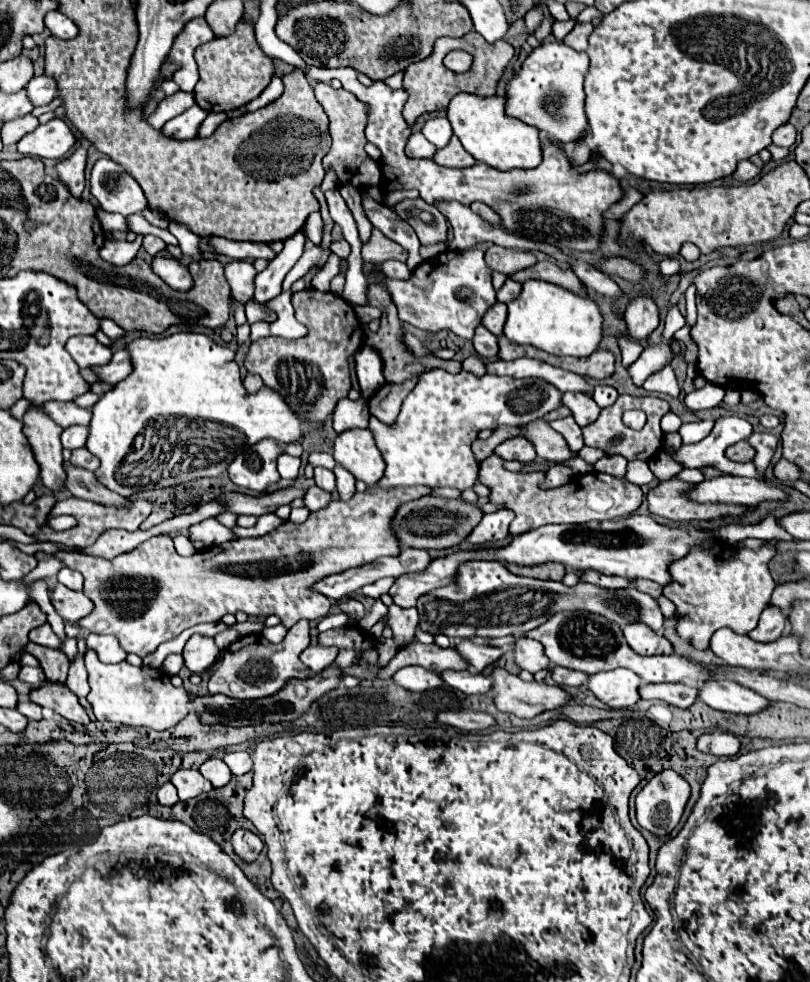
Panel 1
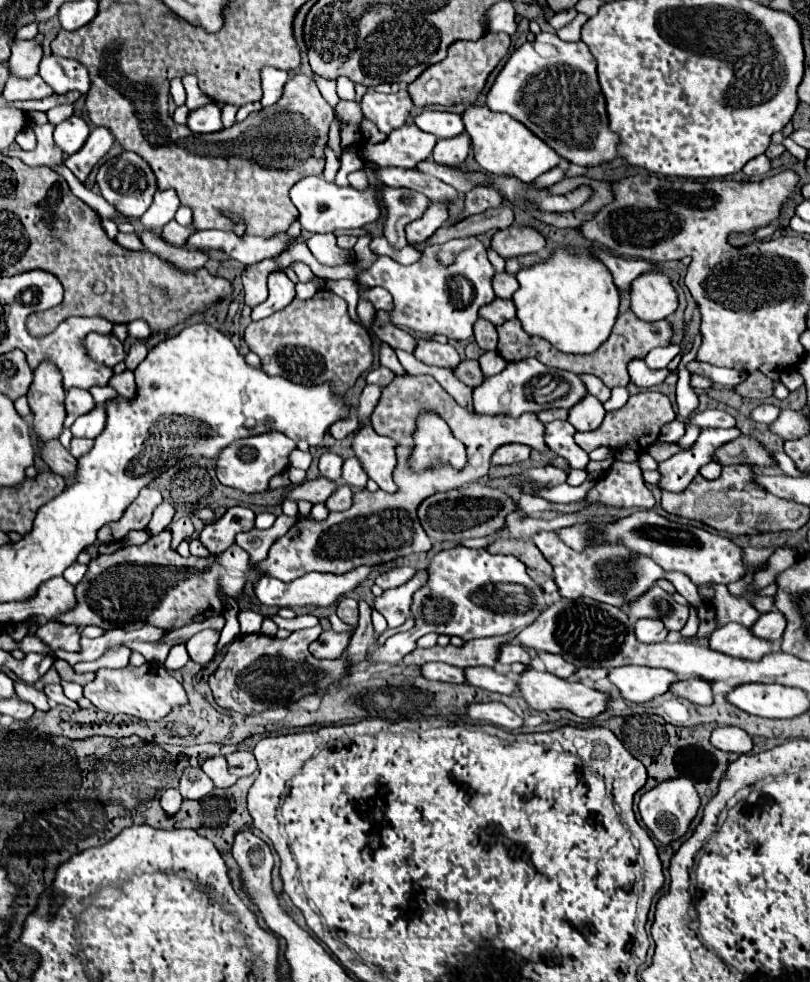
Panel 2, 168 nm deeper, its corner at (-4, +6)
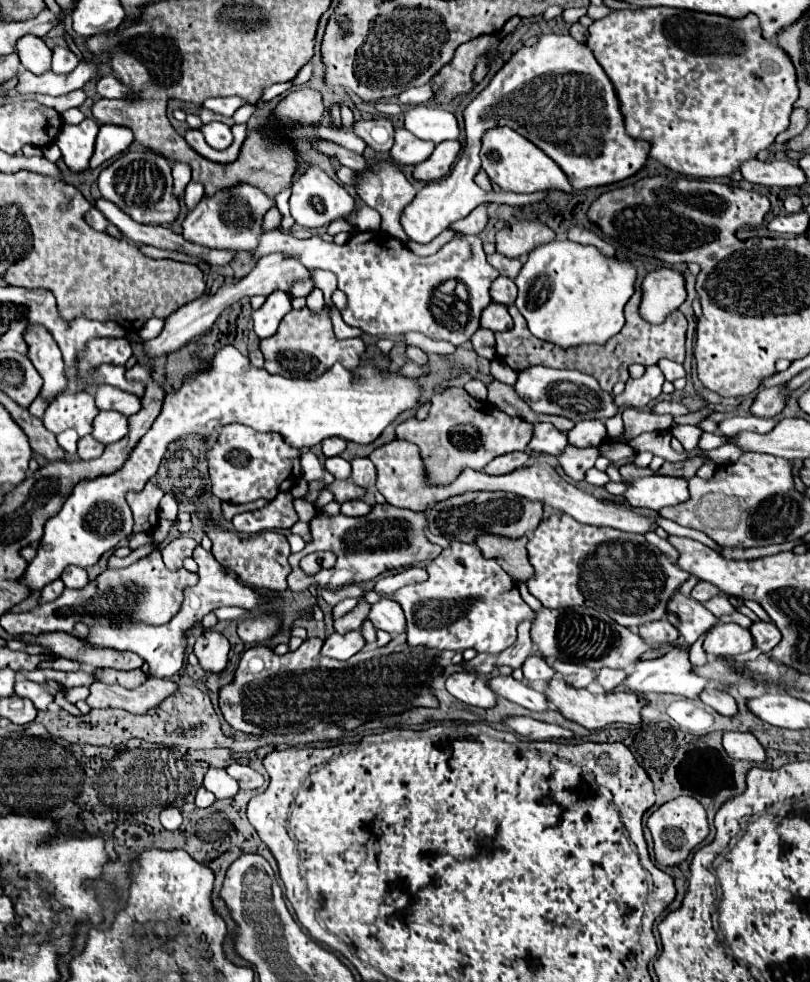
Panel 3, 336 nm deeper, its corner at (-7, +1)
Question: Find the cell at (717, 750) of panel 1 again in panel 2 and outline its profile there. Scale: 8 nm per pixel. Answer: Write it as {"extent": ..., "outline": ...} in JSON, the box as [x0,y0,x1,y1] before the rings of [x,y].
{"extent":[710,726,752,754],"outline":[[[726,726],[726,728],[716,728],[712,732],[710,742],[724,750],[724,752],[736,752],[736,754],[748,754],[752,750],[752,738],[748,732],[744,732],[742,728],[734,728],[734,726]]]}

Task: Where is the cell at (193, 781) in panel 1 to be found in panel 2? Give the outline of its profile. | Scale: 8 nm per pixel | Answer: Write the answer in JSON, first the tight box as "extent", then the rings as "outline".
{"extent":[180,768,214,798],"outline":[[[186,768],[180,778],[180,794],[182,798],[202,798],[214,790],[212,780],[202,772],[202,768]]]}

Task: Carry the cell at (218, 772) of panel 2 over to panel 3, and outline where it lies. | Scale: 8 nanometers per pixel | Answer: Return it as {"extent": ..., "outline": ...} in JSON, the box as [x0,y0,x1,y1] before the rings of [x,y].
{"extent":[203,767,239,799],"outline":[[[211,767],[203,779],[203,785],[207,791],[211,791],[217,799],[227,799],[235,797],[239,791],[239,785],[227,775],[225,769],[215,769]]]}

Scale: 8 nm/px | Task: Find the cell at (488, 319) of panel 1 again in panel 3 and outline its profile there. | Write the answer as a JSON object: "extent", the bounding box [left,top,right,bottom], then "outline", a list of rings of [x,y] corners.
{"extent":[481,303,513,331],"outline":[[[491,303],[487,305],[487,309],[483,309],[481,313],[481,327],[491,329],[491,331],[507,331],[511,329],[513,319],[507,311],[507,305],[499,305],[499,303]]]}

